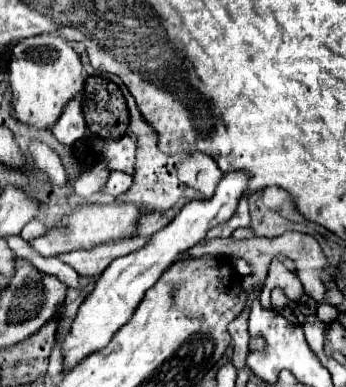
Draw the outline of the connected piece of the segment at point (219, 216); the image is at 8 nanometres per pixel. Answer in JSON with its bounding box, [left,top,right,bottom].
[62,171,250,367]

